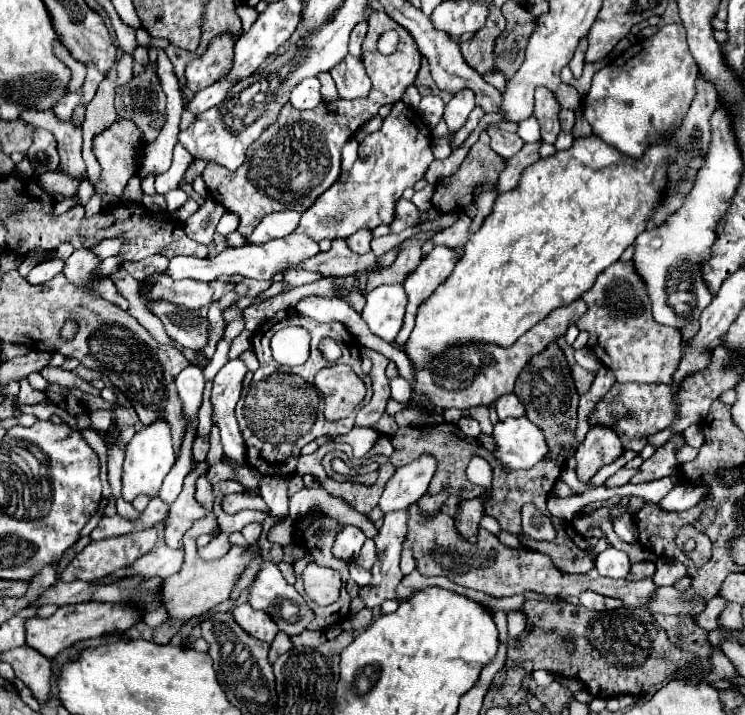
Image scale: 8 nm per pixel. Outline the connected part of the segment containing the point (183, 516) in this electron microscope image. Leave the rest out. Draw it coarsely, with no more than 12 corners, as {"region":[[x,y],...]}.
{"region":[[206,461],[184,479],[162,534],[168,547],[182,547],[182,535],[206,509],[194,497],[196,479],[206,475]]}

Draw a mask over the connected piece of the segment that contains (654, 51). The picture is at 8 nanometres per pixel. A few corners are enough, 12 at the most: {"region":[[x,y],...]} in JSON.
{"region":[[662,25],[594,73],[582,113],[626,157],[680,127],[698,71]]}

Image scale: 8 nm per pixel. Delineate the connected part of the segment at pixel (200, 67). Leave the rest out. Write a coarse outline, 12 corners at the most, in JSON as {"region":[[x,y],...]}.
{"region":[[216,37],[186,67],[192,91],[216,83],[232,67],[234,39]]}

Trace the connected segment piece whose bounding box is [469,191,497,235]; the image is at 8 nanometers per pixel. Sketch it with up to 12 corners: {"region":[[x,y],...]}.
{"region":[[484,191],[474,200],[477,215],[469,234],[475,233],[492,212],[497,193]]}

